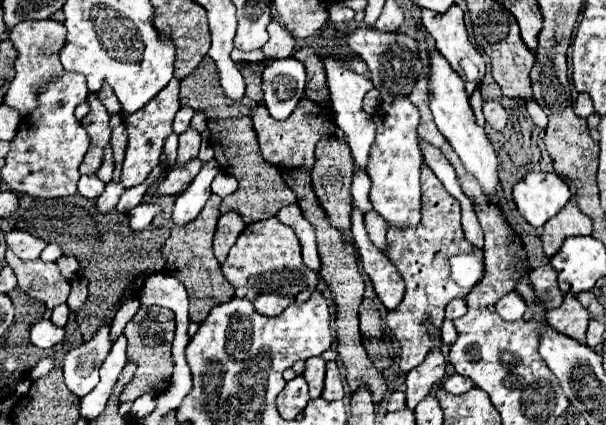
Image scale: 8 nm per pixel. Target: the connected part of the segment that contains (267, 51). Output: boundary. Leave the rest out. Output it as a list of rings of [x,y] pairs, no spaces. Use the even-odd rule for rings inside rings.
[[[272,21],[268,25],[268,43],[262,47],[262,53],[268,57],[268,61],[274,59],[286,59],[294,53],[294,37],[284,31],[284,27],[278,21]]]

